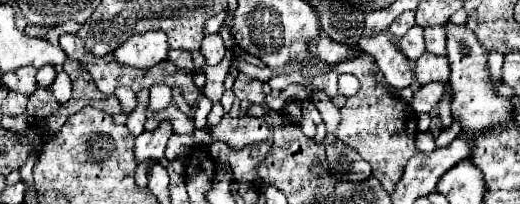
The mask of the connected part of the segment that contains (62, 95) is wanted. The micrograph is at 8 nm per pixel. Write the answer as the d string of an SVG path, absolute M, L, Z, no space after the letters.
M62 71L62 73L58 73L50 89L52 89L52 93L54 93L56 101L60 101L60 103L66 103L66 101L70 99L70 91L72 91L72 85L70 85L70 79L68 79L68 75L66 75L64 71Z

